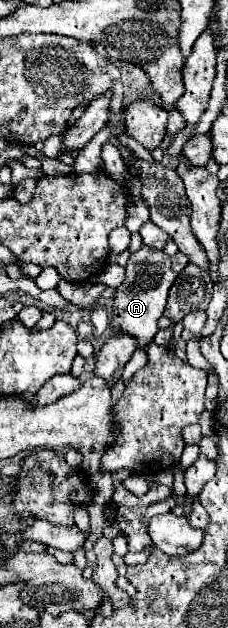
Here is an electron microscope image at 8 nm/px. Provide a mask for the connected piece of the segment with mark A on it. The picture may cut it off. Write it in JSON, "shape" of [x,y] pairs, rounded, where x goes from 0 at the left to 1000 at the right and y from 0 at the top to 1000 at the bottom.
{"shape":[[[627,392],[610,401],[575,404],[548,430],[548,449],[513,459],[522,465],[504,468],[504,481],[496,481],[496,513],[487,513],[487,525],[496,529],[557,529],[575,535],[601,538],[610,551],[636,551],[671,541],[689,522],[689,510],[715,503],[724,494],[724,481],[732,481],[732,465],[750,459],[750,452],[768,449],[768,443],[785,439],[785,433],[820,424],[820,408],[776,401],[763,408],[724,408],[715,398],[662,395],[662,392]]]}

